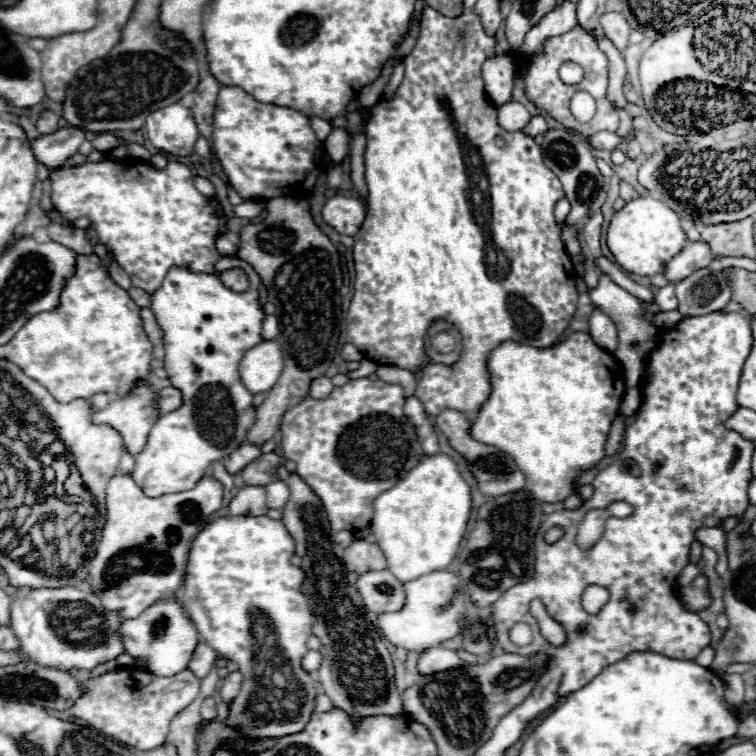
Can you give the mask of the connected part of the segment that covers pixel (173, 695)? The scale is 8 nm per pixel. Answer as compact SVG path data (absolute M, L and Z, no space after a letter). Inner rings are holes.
M118 668L114 672L82 680L82 694L70 708L70 714L126 746L154 750L166 742L170 720L196 698L198 688L200 680L190 670L164 678L146 672L144 668Z

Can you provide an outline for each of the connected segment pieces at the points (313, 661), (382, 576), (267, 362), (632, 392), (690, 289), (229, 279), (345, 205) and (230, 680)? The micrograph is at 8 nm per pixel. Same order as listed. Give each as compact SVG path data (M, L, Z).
M308 650L308 654L302 658L302 668L306 672L316 672L320 668L320 662L322 662L322 656L318 650Z
M370 570L358 576L356 590L364 606L376 614L396 612L404 604L402 582L388 570Z
M262 340L244 354L240 378L250 392L268 392L282 372L282 352L276 340Z
M628 388L628 390L624 392L624 398L622 398L622 404L620 404L618 416L630 418L630 416L638 410L640 402L642 402L642 392L640 392L638 388Z
M700 268L692 276L674 284L678 312L682 316L700 316L722 310L732 300L732 286L726 270Z
M232 268L232 270L222 272L220 280L222 280L222 284L226 284L228 288L232 288L236 292L248 290L248 276L246 276L246 272L242 268Z
M332 196L322 208L322 218L338 234L354 236L364 222L364 202L350 196Z
M232 672L232 674L228 674L228 676L222 680L220 696L222 696L222 700L224 700L226 704L230 704L230 702L238 696L238 692L240 692L240 684L242 684L242 676L240 676L240 672Z

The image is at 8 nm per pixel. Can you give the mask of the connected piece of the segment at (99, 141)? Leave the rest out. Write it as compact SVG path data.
M106 132L106 134L100 134L100 136L96 136L94 140L92 140L92 146L98 150L98 152L110 152L110 150L114 150L116 146L118 146L118 138L114 136L114 134L110 134L110 132Z

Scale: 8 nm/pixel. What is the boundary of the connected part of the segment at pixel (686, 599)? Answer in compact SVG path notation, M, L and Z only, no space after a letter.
M696 578L690 586L680 590L680 600L688 610L702 610L710 604L708 592L706 592L706 580L704 578Z

